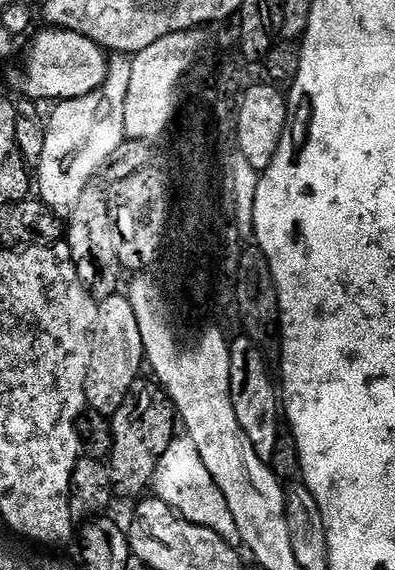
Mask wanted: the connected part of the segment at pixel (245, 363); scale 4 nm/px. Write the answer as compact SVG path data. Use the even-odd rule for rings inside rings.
M241 335L230 342L231 400L237 420L239 420L258 457L269 463L273 461L272 457L275 453L275 431L269 421L279 417L279 401L276 386L274 389L267 373L263 355L254 343L256 342L247 335Z

